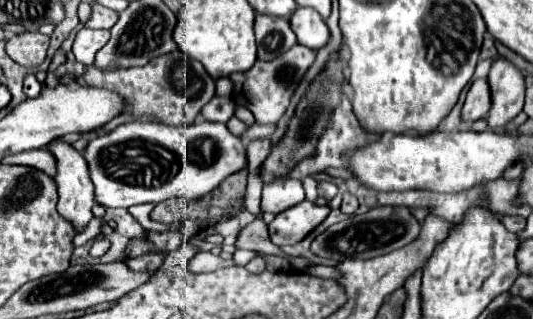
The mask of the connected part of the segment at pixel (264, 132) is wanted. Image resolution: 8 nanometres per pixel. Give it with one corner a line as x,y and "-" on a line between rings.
253,123
247,127
247,131
239,137
243,147
247,147
249,143
253,141
259,141
259,139
271,139
271,135
277,131
277,125
261,125
261,123

